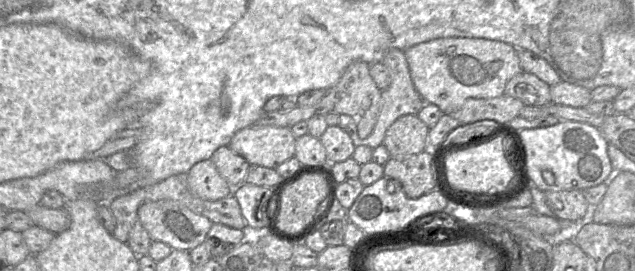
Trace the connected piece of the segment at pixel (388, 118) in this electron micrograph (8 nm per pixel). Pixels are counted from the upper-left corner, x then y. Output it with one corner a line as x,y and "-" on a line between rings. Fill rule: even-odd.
390,48
385,53
382,63
388,68
391,82
390,85
382,90
381,94
381,109
374,126
373,132
366,138
361,139
357,134
356,120
350,115
339,115
338,126
342,128
351,138
354,146
366,145
372,149
383,144
385,133
387,129
397,120
399,117
407,114
417,115
419,110
424,106
425,101
416,90
409,70
409,65
403,50
397,48

